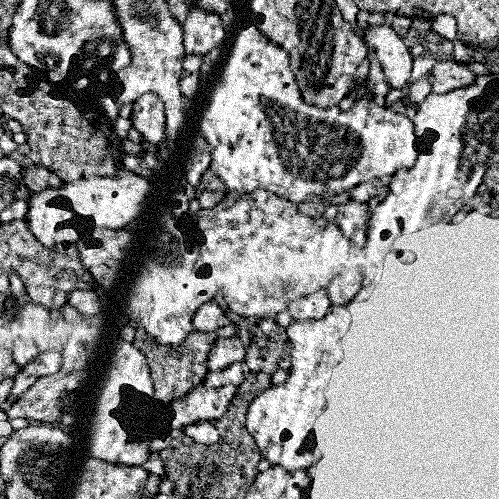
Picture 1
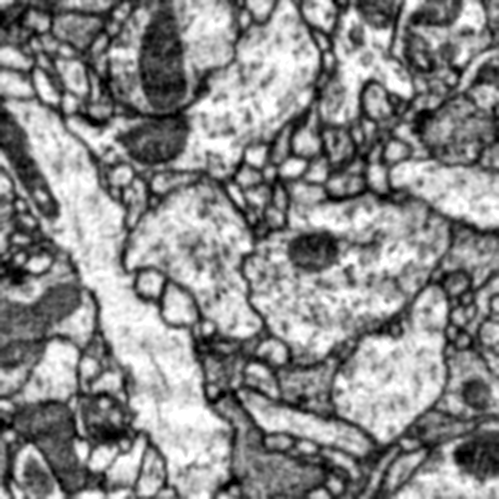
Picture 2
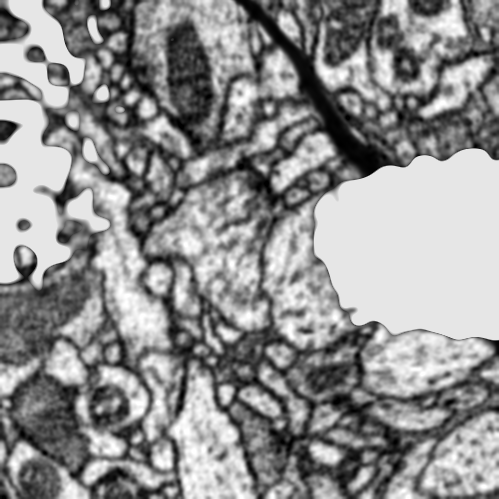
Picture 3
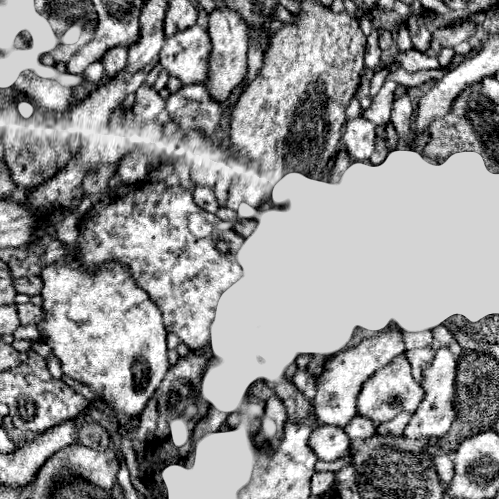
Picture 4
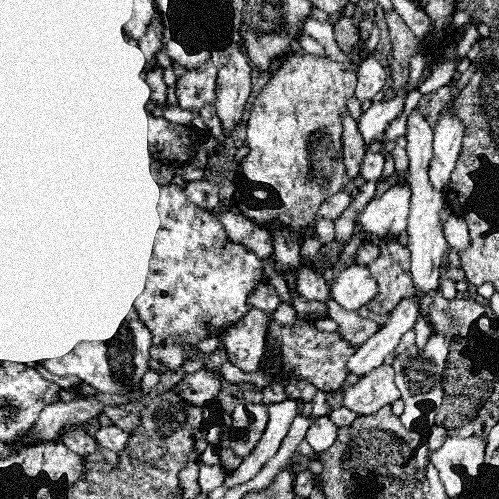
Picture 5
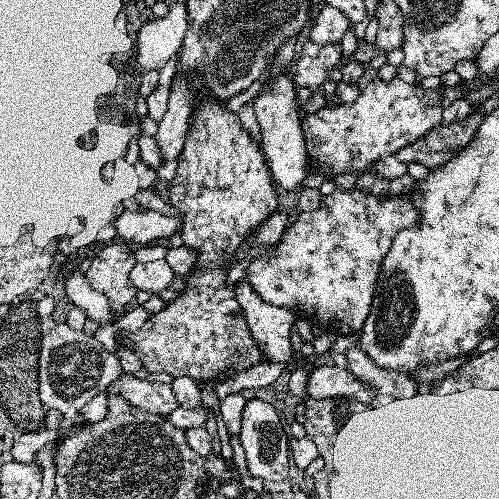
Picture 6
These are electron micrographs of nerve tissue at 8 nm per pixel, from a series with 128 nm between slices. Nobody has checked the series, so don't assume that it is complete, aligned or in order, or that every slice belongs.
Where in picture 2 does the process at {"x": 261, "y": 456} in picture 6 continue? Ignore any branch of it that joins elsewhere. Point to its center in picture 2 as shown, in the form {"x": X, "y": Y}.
{"x": 273, "y": 418}

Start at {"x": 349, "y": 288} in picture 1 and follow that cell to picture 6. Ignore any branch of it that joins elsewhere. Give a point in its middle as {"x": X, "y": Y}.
{"x": 153, "y": 276}

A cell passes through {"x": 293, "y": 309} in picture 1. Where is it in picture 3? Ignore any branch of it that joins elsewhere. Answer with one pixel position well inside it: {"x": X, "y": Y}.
{"x": 182, "y": 298}

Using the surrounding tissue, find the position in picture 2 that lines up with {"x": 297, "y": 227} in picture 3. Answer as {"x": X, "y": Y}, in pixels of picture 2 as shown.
{"x": 268, "y": 256}

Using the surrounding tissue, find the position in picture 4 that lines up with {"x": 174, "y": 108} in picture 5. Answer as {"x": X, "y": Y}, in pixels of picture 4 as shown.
{"x": 160, "y": 110}

